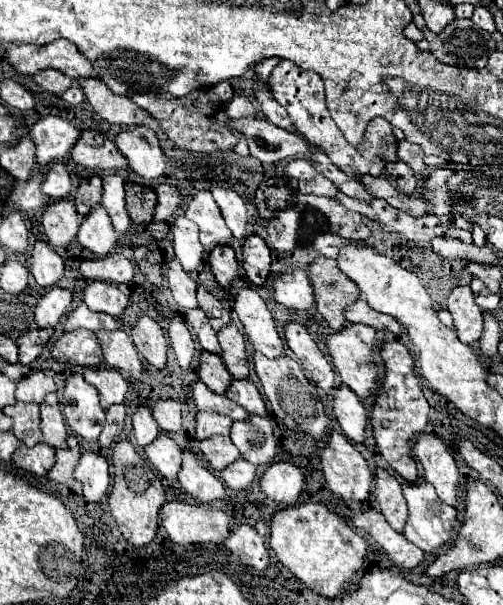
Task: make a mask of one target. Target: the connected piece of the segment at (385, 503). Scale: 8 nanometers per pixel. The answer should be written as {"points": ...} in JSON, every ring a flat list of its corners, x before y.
{"points":[[384,469,376,471,376,495,378,495,378,505,386,521,398,529,398,533,404,531,406,519,408,519,408,507,406,499,402,495,402,485,394,475,390,475]]}

